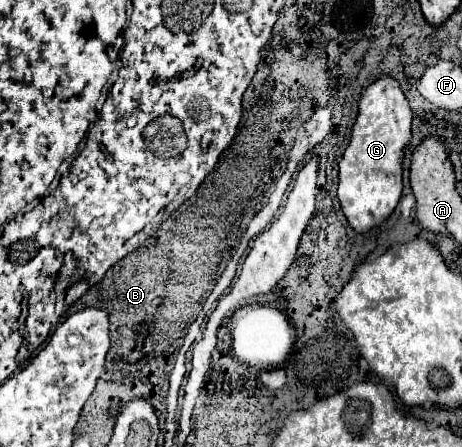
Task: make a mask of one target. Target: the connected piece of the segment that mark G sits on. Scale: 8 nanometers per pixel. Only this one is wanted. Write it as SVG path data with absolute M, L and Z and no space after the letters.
M380 74L370 86L362 90L360 104L358 104L358 116L350 132L350 144L344 150L344 156L340 158L340 182L338 182L338 200L342 206L344 216L348 218L350 226L356 232L366 232L372 226L384 222L392 210L396 208L400 196L402 196L402 156L404 146L410 142L410 124L412 124L412 110L410 104L400 88L400 82L388 74Z

